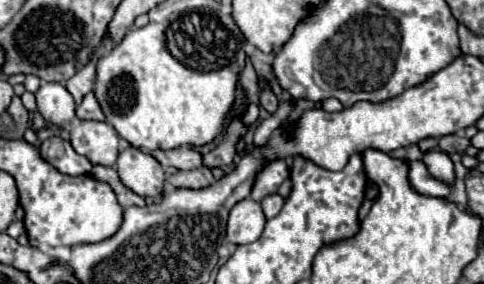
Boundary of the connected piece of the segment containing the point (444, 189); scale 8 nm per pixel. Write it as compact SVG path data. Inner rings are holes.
M409 162L409 182L411 186L425 196L439 196L439 198L447 198L451 196L453 188L449 188L449 184L441 184L441 180L433 180L433 176L429 176L425 164L419 162Z

